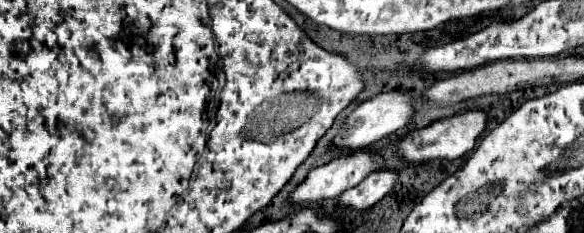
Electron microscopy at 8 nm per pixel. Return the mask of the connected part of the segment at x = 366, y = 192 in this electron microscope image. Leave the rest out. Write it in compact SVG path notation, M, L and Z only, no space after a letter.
M375 171L367 179L363 179L357 187L347 189L339 199L337 207L339 209L355 209L355 211L365 211L373 207L377 201L385 197L385 193L391 191L391 187L397 181L397 173L391 171Z

